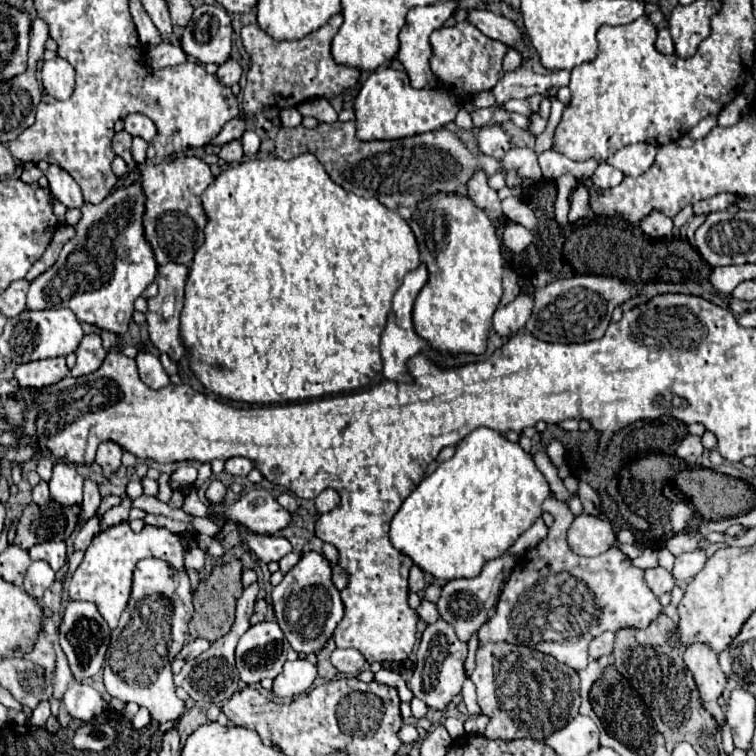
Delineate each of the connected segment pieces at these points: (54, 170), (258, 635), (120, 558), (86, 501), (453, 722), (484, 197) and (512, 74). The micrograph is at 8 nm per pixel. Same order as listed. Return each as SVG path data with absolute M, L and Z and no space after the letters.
M49 165L49 171L45 173L49 179L49 189L51 193L65 205L65 207L81 207L83 205L83 195L75 179L63 171L59 165Z
M275 621L249 627L237 643L237 669L241 681L255 685L265 677L275 679L283 669L287 651L289 643Z
M119 523L115 527L109 527L107 531L101 531L91 541L91 545L85 551L83 563L75 569L69 581L69 597L97 603L103 619L113 629L117 627L119 615L129 601L135 563L143 557L155 557L155 559L165 559L167 563L173 563L173 567L183 567L183 553L185 549L181 545L181 537L163 527L145 525L141 533L133 533L129 523Z
M85 477L85 493L83 493L83 503L81 503L81 507L83 507L81 509L81 521L87 521L89 517L93 517L99 503L101 503L99 485L93 479Z
M447 717L445 719L445 729L449 731L449 735L451 735L451 739L457 739L457 737L461 737L465 731L463 731L463 723L459 721L459 719L455 719L455 717Z
M481 171L477 175L473 175L473 179L467 183L467 195L471 197L471 201L483 209L487 213L487 217L497 223L497 219L503 217L501 211L501 201L497 197L497 193L487 185L487 177L481 175Z
M517 67L513 71L505 71L501 81L493 87L493 95L497 103L505 103L515 97L531 97L535 93L545 93L551 87L563 87L569 83L571 71L555 71L549 75L537 75L527 67Z

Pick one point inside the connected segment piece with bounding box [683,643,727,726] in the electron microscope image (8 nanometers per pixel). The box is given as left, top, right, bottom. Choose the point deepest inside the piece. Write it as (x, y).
(702, 661)

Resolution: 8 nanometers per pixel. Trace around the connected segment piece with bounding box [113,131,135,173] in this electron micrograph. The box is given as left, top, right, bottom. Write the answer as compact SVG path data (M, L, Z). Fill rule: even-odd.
M125 131L115 133L115 137L113 137L113 153L115 153L117 157L125 159L129 173L135 169L135 161L133 161L133 157L131 157L131 139L133 139L133 137L131 137L129 133L125 133Z

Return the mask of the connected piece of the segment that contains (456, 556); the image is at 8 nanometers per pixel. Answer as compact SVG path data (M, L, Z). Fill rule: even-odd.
M479 427L477 431L473 431L471 435L467 435L467 437L457 445L457 451L455 451L455 455L453 455L451 459L439 463L437 471L431 473L429 477L425 477L425 479L417 485L417 489L403 501L401 509L395 513L395 517L393 517L393 521L391 521L391 531L389 531L391 543L393 543L401 553L409 555L409 557L415 561L415 565L419 565L425 573L431 573L431 575L437 577L439 581L451 581L451 579L459 579L459 577L477 577L479 571L481 571L481 567L483 567L487 561L495 559L497 555L503 555L503 553L517 541L517 537L519 537L521 533L525 533L525 531L533 525L533 519L541 517L541 513L543 513L543 511L541 511L541 503L543 503L547 497L549 497L549 483L547 483L547 479L541 475L541 471L535 467L533 455L527 453L527 451L523 451L519 443L509 441L505 435L501 435L501 433L493 431L493 429L487 429L487 427Z

